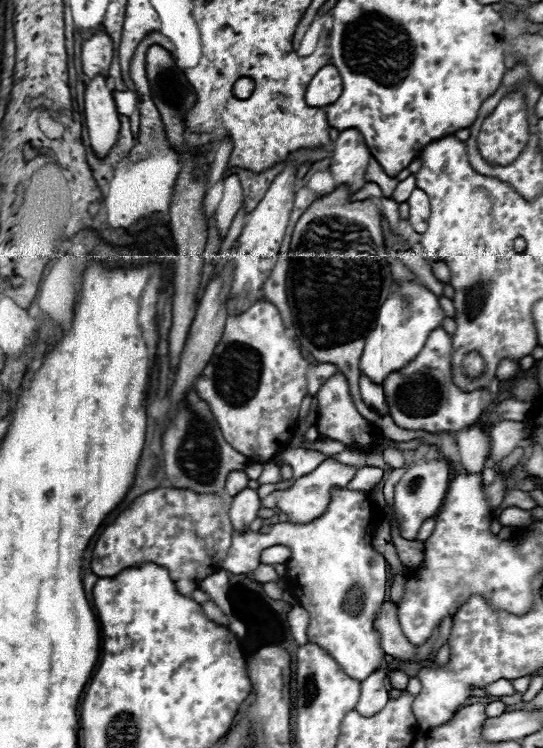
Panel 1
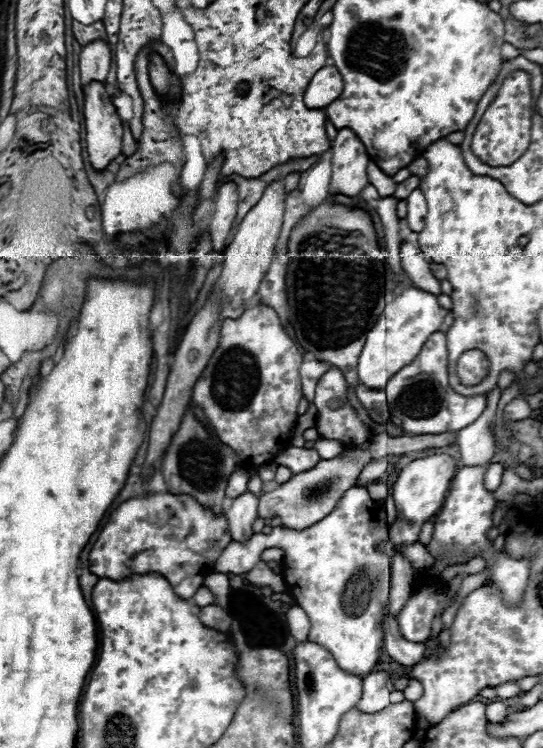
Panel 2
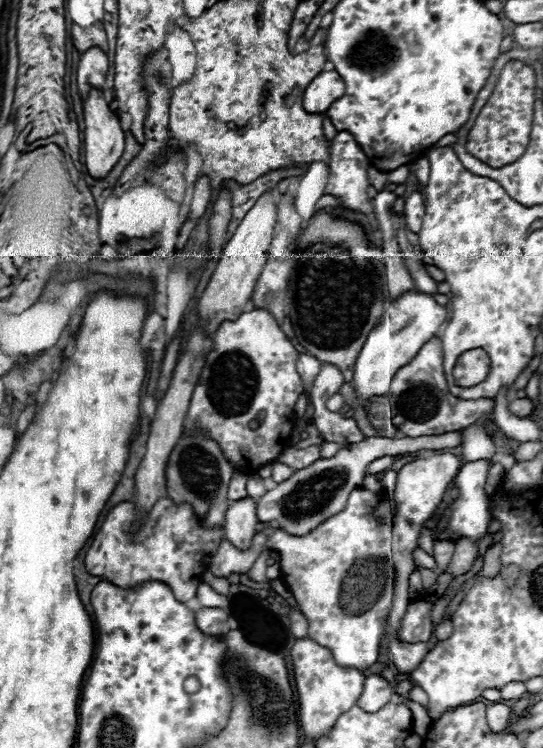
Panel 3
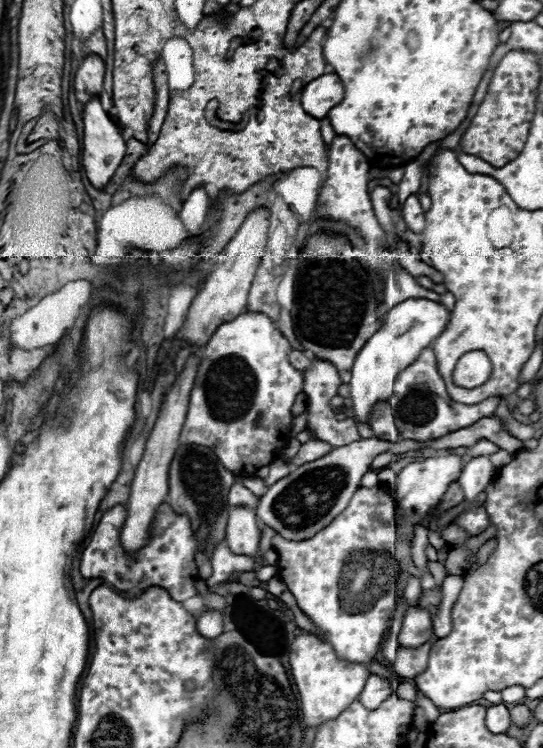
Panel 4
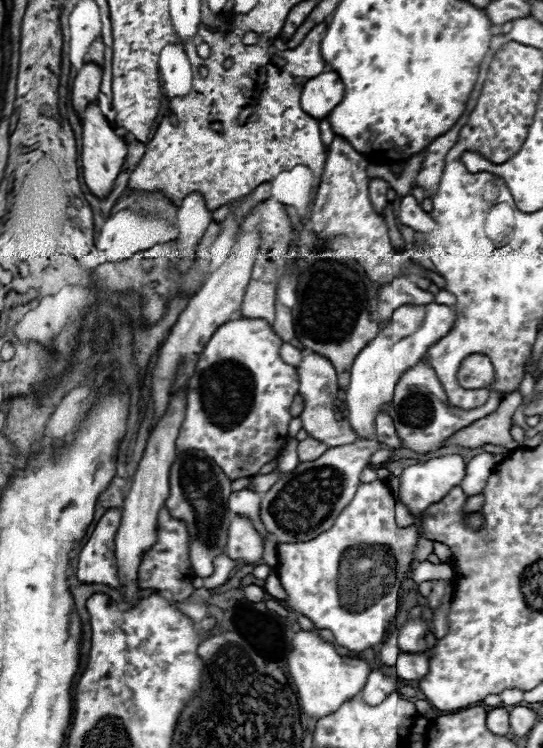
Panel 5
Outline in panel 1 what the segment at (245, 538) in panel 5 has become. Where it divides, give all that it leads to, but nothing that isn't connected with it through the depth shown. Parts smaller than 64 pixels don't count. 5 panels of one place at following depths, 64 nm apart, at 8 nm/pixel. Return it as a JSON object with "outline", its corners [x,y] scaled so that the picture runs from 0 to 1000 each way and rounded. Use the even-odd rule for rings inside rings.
{"outline":[[[449,652],[442,655],[431,666],[427,666],[427,676],[424,676],[424,695],[431,709],[457,709],[460,698],[471,693],[479,682],[479,666],[475,658],[464,652]]]}

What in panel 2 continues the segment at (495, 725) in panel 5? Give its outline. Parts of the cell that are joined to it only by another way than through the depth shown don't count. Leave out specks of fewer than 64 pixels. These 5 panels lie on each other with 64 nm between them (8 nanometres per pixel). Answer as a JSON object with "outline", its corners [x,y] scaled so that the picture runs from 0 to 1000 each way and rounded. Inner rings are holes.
{"outline":[[[906,939],[895,944],[895,960],[902,965],[924,965],[936,957],[936,944],[924,939]]]}

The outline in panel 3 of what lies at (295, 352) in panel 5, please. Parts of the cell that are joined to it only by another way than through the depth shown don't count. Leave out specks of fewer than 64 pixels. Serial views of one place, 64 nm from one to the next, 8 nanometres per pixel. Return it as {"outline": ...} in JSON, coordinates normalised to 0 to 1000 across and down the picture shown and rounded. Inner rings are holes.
{"outline":[[[552,473],[549,484],[545,484],[545,492],[549,492],[549,500],[552,500],[552,505],[556,505],[560,524],[564,524],[564,529],[571,532],[575,508],[586,503],[586,497],[589,497],[589,492],[593,492],[593,484],[582,481],[582,479],[571,476],[571,473]]]}

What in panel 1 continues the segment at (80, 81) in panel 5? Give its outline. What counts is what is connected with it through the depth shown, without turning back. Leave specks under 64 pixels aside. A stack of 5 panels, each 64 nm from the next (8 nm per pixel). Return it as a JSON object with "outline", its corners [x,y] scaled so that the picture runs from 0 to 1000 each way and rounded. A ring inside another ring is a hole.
{"outline":[[[180,40],[162,53],[155,53],[151,91],[158,104],[169,104],[177,99],[195,99],[203,91],[206,75],[210,75],[210,59],[195,40]]]}

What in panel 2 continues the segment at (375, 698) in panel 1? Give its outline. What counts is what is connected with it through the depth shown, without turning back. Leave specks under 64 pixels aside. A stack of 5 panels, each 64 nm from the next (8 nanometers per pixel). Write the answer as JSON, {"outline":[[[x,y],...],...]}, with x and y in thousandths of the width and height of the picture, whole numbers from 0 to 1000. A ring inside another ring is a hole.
{"outline":[[[685,898],[667,909],[667,933],[659,939],[659,949],[670,955],[700,952],[718,941],[718,917],[715,898]]]}

